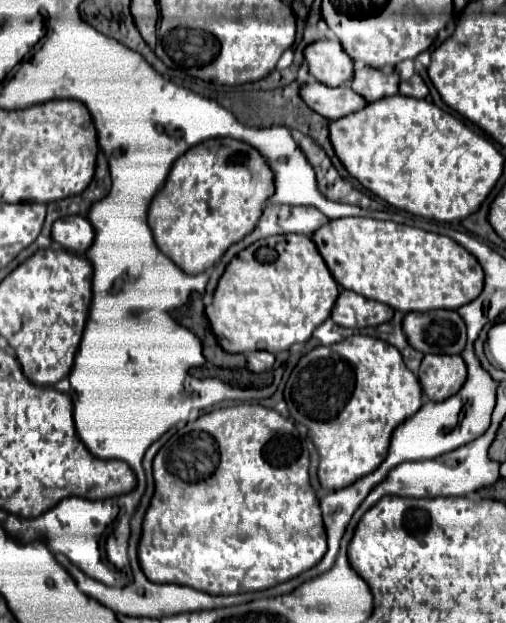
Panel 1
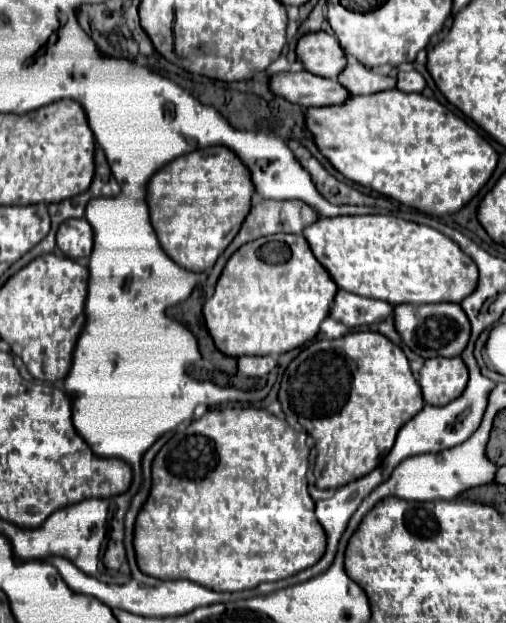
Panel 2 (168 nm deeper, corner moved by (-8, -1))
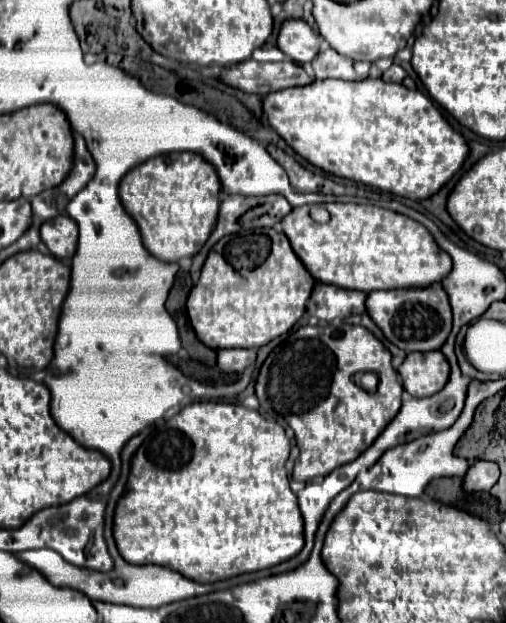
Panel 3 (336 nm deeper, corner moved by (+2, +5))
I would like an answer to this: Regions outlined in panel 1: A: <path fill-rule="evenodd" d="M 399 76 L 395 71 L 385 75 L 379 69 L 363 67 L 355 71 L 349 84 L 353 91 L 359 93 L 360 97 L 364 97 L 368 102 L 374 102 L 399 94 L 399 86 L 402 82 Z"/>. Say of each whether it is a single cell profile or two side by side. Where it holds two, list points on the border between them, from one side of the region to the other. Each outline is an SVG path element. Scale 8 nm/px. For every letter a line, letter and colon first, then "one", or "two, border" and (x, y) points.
A: one

